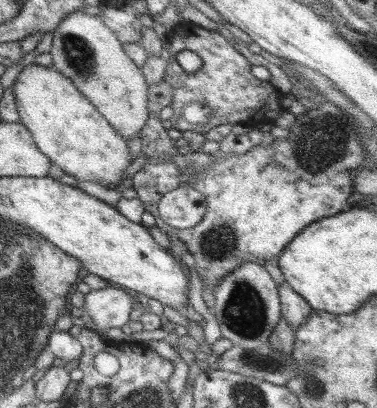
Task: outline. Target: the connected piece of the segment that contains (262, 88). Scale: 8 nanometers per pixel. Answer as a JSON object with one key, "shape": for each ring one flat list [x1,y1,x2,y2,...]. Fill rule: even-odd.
{"shape":[[188,21,174,32,172,40,167,42,167,50,171,60,164,72,163,81,172,89,172,100,170,105,174,110,171,118,172,128,186,133,192,131,206,134,213,128,223,124,237,125,241,122,273,121,286,109,280,104,282,94,268,81,263,82,252,75,252,64,230,44,230,42,219,33,201,26,192,26],[190,50,202,60,202,66,198,72,186,72,176,62,178,53],[190,104,202,104,210,108,210,120,204,124,190,124,183,116,184,106]]}

